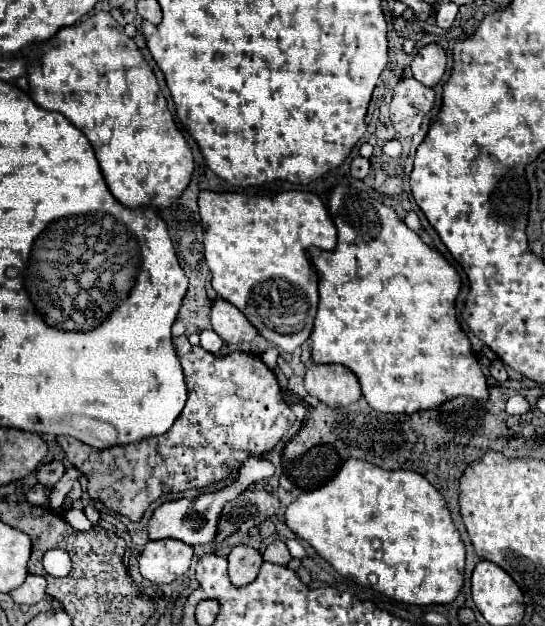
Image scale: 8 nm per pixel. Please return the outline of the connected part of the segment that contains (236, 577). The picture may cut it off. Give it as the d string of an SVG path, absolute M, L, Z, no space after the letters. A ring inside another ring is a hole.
M238 545L230 551L228 555L228 571L230 571L230 581L236 587L248 585L256 579L264 559L258 549L248 547L248 545Z

